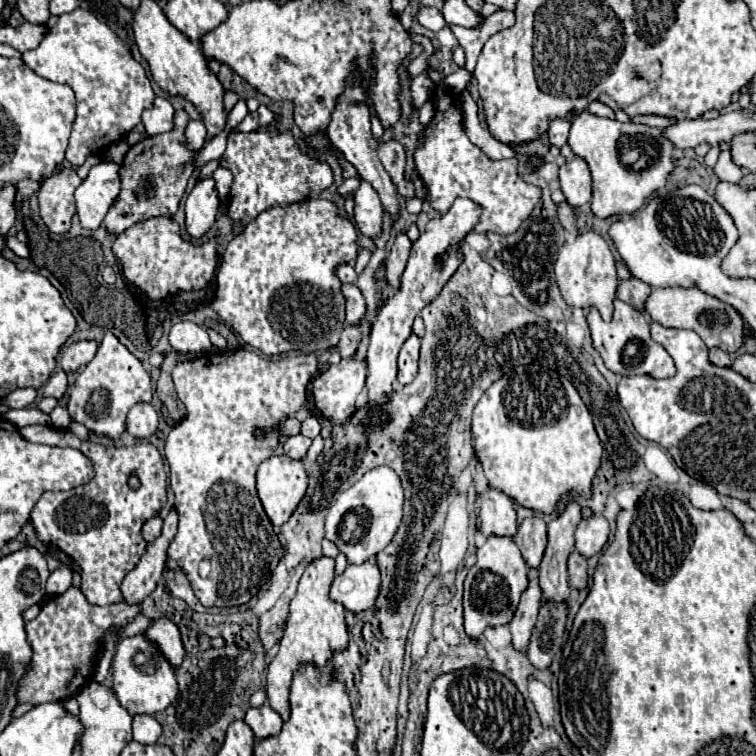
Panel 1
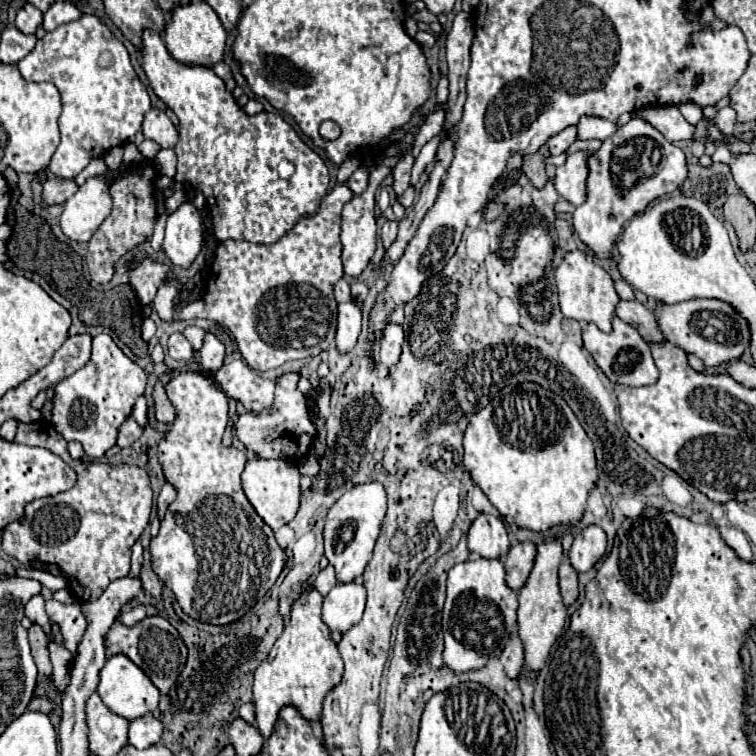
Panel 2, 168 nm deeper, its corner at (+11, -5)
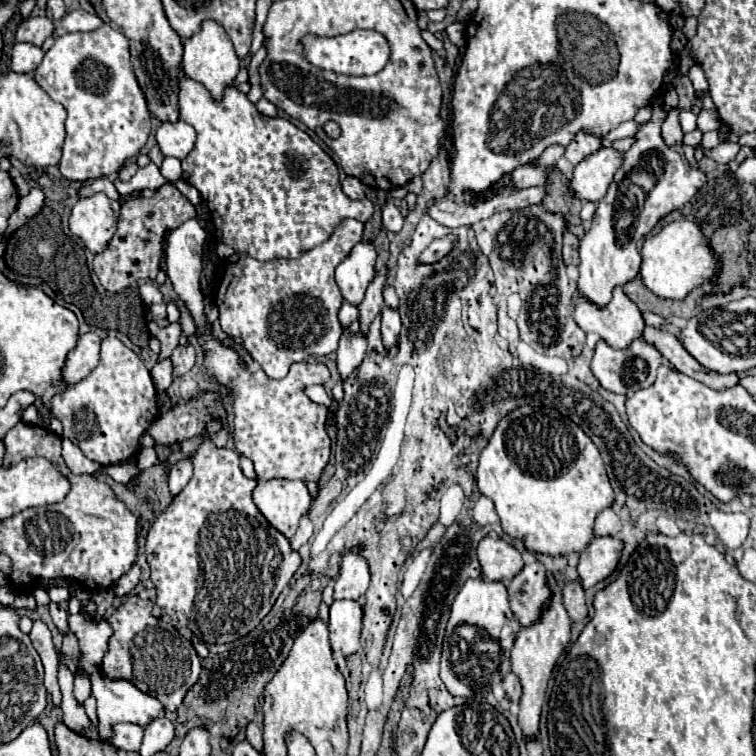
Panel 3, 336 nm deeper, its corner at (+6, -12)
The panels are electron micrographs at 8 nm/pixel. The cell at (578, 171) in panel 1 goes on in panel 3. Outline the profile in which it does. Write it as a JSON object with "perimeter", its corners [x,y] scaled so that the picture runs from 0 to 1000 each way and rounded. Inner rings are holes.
{"perimeter":[[[794,196],[759,222],[759,230],[751,241],[754,254],[759,254],[759,259],[765,259],[767,265],[794,267],[802,259],[810,233],[820,222],[820,217],[820,201],[810,196]]]}

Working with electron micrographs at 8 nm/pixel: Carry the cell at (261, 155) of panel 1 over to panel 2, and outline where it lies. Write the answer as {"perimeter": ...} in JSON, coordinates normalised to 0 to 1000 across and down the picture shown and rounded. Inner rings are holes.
{"perimeter":[[[192,38],[189,60],[192,62],[187,67],[187,83],[194,97],[194,104],[200,107],[200,115],[208,123],[208,128],[224,144],[229,144],[229,149],[237,157],[239,181],[231,194],[234,205],[231,239],[234,242],[250,239],[255,250],[271,258],[282,290],[282,308],[290,319],[321,316],[343,324],[358,324],[366,321],[380,306],[385,306],[396,290],[417,284],[422,279],[422,271],[435,250],[435,224],[430,213],[411,194],[403,192],[403,187],[393,179],[393,173],[369,149],[348,147],[343,152],[327,152],[316,142],[308,123],[300,120],[295,104],[290,104],[274,89],[247,89],[234,83],[224,73],[210,44]],[[372,210],[382,210],[385,216],[390,216],[388,234],[372,237],[366,231],[366,218]]]}

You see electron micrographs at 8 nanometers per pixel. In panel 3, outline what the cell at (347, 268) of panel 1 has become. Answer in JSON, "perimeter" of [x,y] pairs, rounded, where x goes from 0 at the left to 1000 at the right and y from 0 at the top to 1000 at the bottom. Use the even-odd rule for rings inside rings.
{"perimeter":[[[455,397],[452,407],[450,407],[450,426],[452,426],[452,431],[463,431],[471,421],[474,421],[474,407]]]}

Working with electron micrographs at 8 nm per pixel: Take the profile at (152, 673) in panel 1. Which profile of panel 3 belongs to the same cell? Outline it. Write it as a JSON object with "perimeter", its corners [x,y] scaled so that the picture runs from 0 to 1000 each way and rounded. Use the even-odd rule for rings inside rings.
{"perimeter":[[[132,889],[122,892],[119,899],[122,899],[122,921],[130,926],[130,952],[132,952],[130,971],[132,971],[132,976],[143,976],[143,963],[153,955],[172,955],[172,958],[183,958],[183,960],[196,960],[204,950],[217,944],[217,937],[206,923],[190,918],[169,899],[146,899],[143,894],[135,894]]]}

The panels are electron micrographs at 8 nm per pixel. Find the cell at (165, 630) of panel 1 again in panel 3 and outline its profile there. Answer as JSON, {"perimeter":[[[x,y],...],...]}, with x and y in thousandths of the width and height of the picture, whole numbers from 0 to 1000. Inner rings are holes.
{"perimeter":[[[172,788],[146,817],[151,839],[143,849],[143,862],[135,873],[135,892],[143,897],[172,899],[183,913],[209,923],[220,939],[233,939],[241,931],[249,910],[257,907],[265,892],[265,870],[243,841],[235,833],[201,815],[201,796],[183,788]]]}

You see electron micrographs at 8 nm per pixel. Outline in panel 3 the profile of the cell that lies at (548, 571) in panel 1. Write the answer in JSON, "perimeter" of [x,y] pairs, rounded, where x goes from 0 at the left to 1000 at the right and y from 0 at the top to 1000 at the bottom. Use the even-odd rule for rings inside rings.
{"perimeter":[[[725,757],[722,770],[730,780],[728,794],[722,796],[714,817],[706,825],[701,825],[701,828],[696,828],[685,836],[680,857],[677,857],[677,889],[688,897],[690,910],[693,910],[693,918],[688,923],[685,955],[688,955],[690,968],[693,968],[696,976],[706,976],[712,971],[714,937],[720,931],[720,918],[722,918],[722,910],[725,910],[725,899],[730,897],[730,886],[733,886],[733,878],[735,878],[738,868],[746,862],[746,857],[751,854],[751,847],[754,847],[757,820],[749,812],[749,804],[743,799],[743,786],[741,786],[741,775],[735,772],[735,762],[730,757]]]}

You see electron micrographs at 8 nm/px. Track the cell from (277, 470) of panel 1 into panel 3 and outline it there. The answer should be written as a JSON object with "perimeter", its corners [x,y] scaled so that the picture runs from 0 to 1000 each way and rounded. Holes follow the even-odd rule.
{"perimeter":[[[317,603],[317,616],[325,632],[339,635],[333,651],[336,667],[349,680],[349,685],[378,712],[386,712],[399,680],[410,672],[410,653],[399,635],[341,635],[333,611]]]}

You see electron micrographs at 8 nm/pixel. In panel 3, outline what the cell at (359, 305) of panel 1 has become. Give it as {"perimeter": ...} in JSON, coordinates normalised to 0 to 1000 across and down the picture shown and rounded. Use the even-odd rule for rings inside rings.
{"perimeter":[[[455,434],[452,447],[450,447],[450,458],[444,463],[444,479],[447,479],[447,492],[450,500],[460,500],[460,495],[476,484],[476,479],[484,471],[484,444],[476,439],[463,439],[460,434]]]}

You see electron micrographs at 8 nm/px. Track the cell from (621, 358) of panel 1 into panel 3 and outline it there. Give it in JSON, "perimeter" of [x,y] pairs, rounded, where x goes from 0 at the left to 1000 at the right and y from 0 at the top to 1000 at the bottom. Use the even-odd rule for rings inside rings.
{"perimeter":[[[847,447],[839,450],[833,458],[828,458],[823,463],[807,460],[799,450],[794,450],[788,455],[786,474],[783,474],[783,492],[786,492],[786,497],[794,503],[794,508],[802,516],[807,516],[812,521],[828,521],[828,524],[833,524],[833,521],[839,521],[839,519],[844,519],[844,516],[857,513],[860,508],[865,508],[868,489],[870,489],[873,481],[876,481],[876,468],[865,458],[854,455]]]}

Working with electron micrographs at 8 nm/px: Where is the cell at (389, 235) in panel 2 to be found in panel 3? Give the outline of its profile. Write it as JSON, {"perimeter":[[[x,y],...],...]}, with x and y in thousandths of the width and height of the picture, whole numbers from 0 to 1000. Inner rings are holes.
{"perimeter":[[[511,267],[508,278],[505,278],[505,296],[508,296],[508,302],[516,304],[516,307],[529,307],[532,304],[532,294],[534,294],[534,288],[532,288],[529,278],[521,270]]]}

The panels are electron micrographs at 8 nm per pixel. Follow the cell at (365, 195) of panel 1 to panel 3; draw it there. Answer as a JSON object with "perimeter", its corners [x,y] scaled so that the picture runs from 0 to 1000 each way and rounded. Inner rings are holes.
{"perimeter":[[[476,317],[463,331],[458,344],[452,344],[452,349],[447,349],[444,354],[444,373],[455,397],[460,397],[468,405],[474,405],[481,397],[481,386],[497,362],[495,349],[497,349],[495,320]]]}

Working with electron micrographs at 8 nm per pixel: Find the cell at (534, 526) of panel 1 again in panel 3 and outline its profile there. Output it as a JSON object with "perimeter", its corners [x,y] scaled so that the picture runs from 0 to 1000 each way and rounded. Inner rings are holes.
{"perimeter":[[[714,743],[696,746],[677,767],[669,770],[672,796],[690,828],[701,828],[714,817],[720,799],[728,794],[722,772],[722,751]]]}

